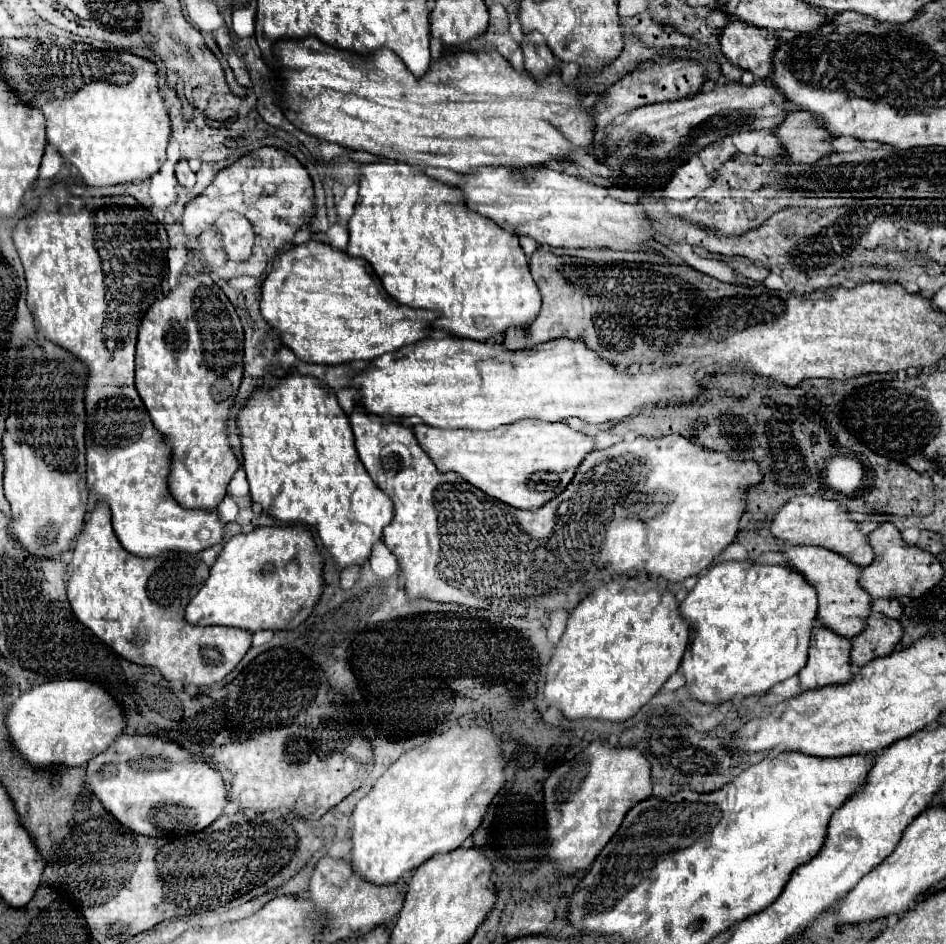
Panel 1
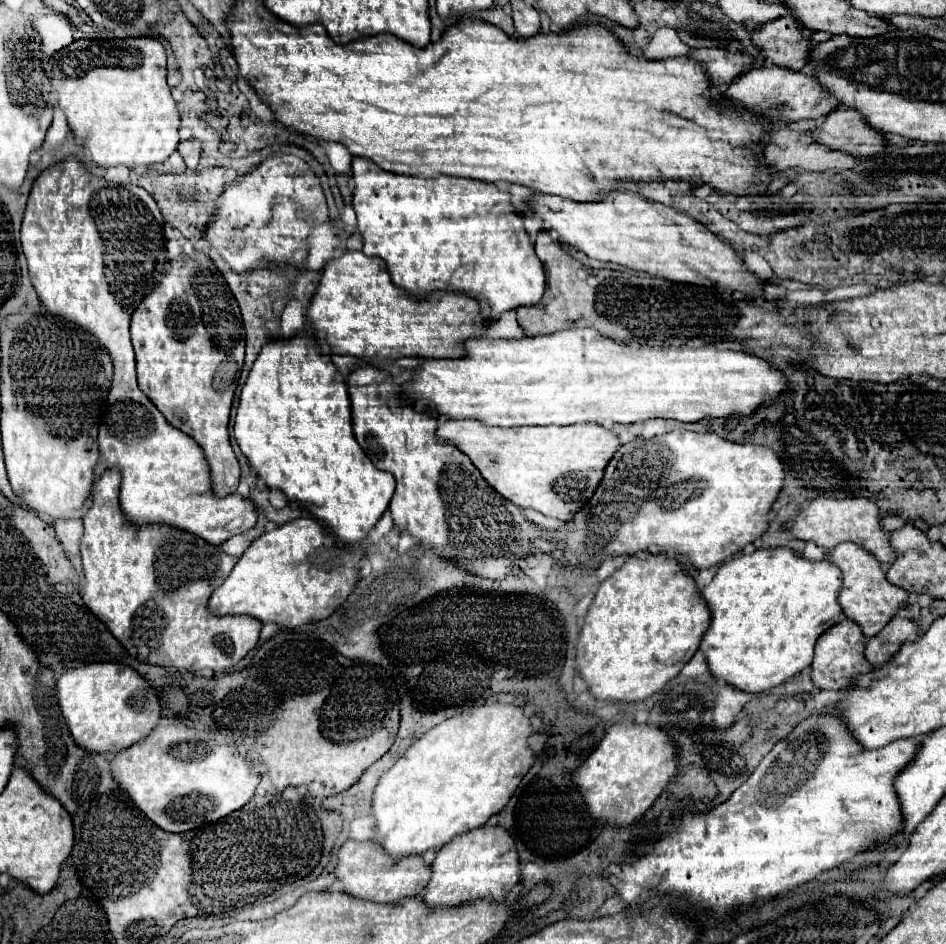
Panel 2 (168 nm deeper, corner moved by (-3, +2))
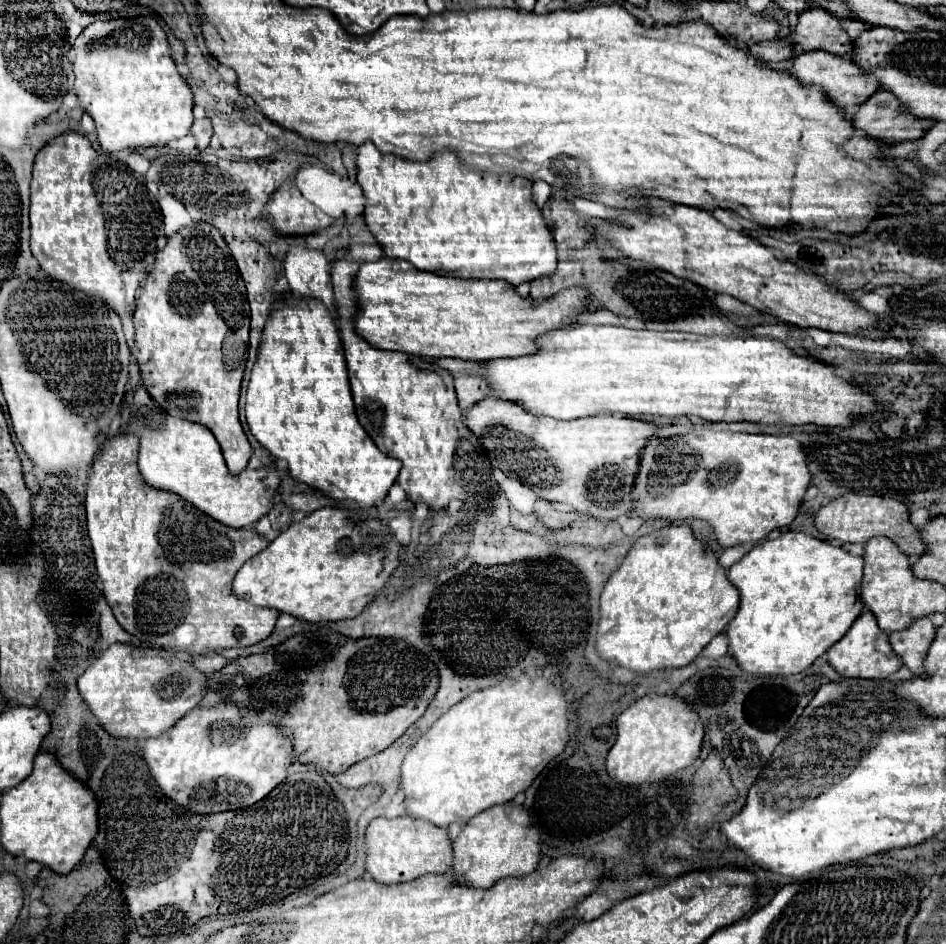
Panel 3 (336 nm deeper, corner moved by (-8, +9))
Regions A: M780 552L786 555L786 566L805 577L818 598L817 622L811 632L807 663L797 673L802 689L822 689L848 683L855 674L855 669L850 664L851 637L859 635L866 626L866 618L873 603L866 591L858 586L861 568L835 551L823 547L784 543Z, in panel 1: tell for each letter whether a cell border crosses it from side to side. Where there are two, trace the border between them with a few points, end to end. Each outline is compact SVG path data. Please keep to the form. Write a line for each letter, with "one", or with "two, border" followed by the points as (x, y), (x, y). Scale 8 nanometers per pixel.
A: two, border (816, 622), (842, 636), (850, 638)

